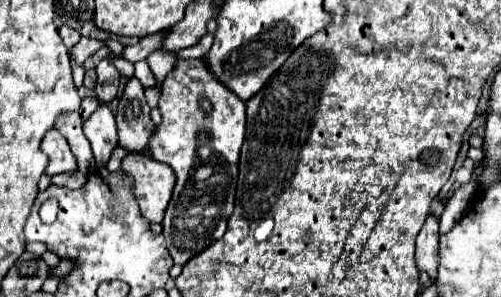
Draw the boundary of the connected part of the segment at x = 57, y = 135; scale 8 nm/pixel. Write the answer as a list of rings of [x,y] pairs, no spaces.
[[[52,129],[52,131],[46,133],[46,137],[42,141],[42,153],[50,161],[48,167],[46,167],[48,177],[76,171],[76,159],[74,159],[74,155],[70,151],[70,145],[68,145],[66,137],[58,129]]]

